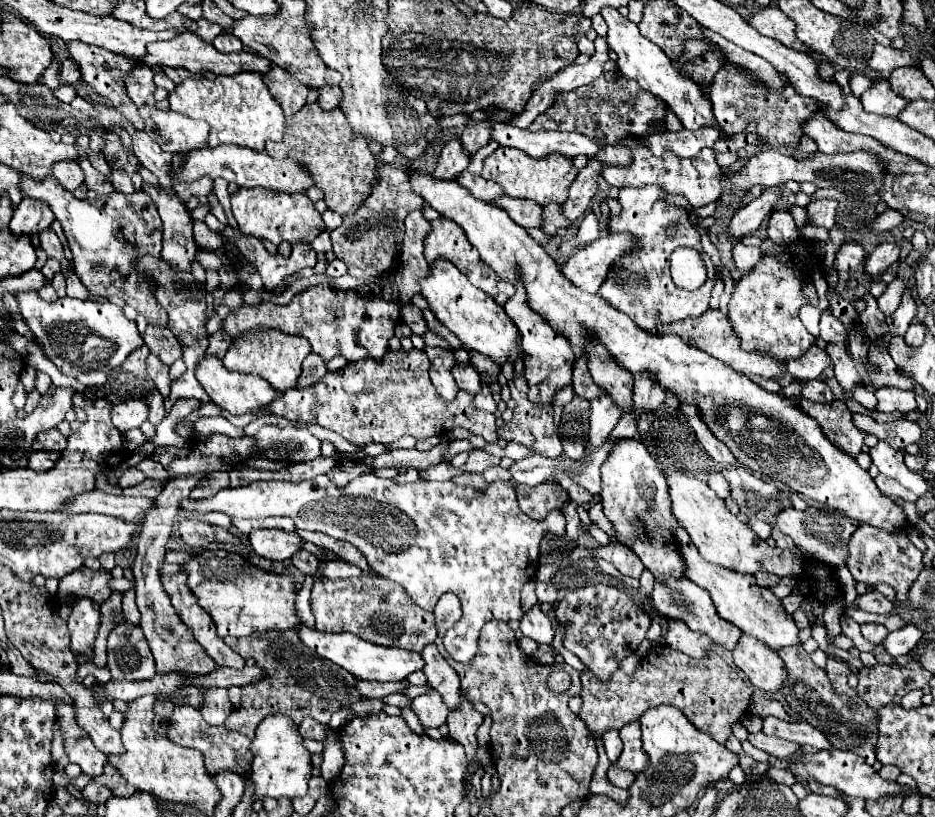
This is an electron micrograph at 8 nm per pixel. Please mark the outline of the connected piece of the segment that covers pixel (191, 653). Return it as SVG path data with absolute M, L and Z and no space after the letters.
M203 473L195 477L177 477L169 481L159 497L155 499L153 509L147 513L141 535L137 541L137 557L133 561L133 575L135 575L135 591L137 591L137 607L141 611L141 629L147 637L147 643L153 651L153 657L157 661L157 673L167 671L187 671L187 673L209 673L217 665L215 661L201 649L201 645L193 639L191 631L185 627L181 617L175 613L169 595L163 591L159 581L159 563L165 557L165 545L171 539L171 529L177 519L181 519L183 509L177 509L181 505L181 499L189 497L189 491L201 481Z

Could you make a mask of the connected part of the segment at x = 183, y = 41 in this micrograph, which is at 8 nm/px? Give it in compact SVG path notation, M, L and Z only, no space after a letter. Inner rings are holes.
M187 31L177 35L171 41L159 41L149 45L149 51L143 59L135 59L139 63L145 65L169 65L169 67L185 67L191 73L203 73L203 71L213 71L217 75L235 75L235 73L243 73L243 71L257 71L257 73L265 73L265 69L269 69L269 65L273 65L269 59L253 53L253 51L239 51L239 53L219 53L211 43L205 43L203 39L199 39L195 33ZM161 47L161 49L155 49Z

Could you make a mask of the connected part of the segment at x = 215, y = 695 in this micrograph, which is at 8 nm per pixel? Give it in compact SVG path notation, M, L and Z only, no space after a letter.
M207 689L201 695L203 695L203 705L199 707L199 713L203 715L203 719L209 725L223 725L233 709L227 697L227 689Z

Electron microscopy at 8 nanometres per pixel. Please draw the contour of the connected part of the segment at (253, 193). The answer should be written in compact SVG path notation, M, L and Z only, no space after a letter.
M239 189L235 195L231 195L231 205L241 233L267 239L273 245L283 241L289 241L291 245L311 243L321 231L325 231L321 215L313 209L313 201L303 193L289 197L285 193L269 193L269 189Z

